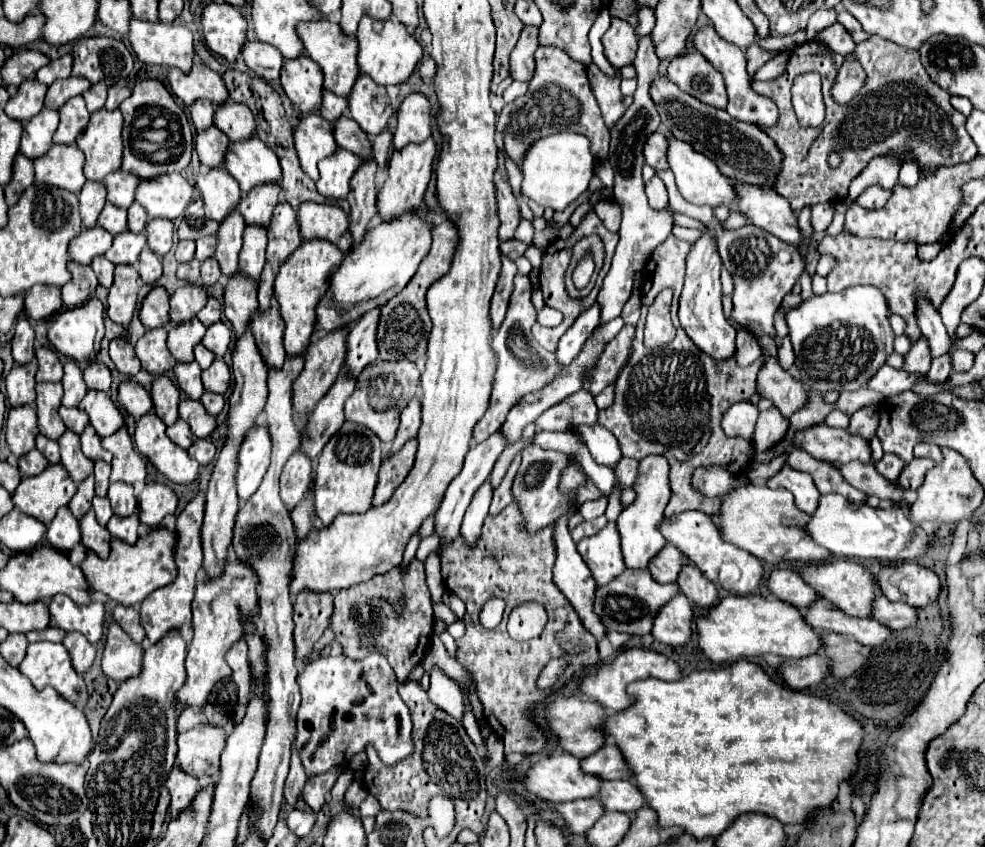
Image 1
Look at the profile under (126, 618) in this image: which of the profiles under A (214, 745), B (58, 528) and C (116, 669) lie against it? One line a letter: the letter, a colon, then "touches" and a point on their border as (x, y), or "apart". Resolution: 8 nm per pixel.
A: apart
B: apart
C: touches (128, 632)

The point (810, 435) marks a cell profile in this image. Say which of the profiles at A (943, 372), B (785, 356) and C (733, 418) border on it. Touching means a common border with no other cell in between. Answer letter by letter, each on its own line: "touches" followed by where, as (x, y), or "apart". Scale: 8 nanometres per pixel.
A: apart
B: apart
C: apart

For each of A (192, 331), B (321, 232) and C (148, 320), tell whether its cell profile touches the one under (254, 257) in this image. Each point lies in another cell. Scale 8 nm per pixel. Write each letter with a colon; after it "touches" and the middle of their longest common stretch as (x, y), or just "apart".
A: apart
B: apart
C: apart

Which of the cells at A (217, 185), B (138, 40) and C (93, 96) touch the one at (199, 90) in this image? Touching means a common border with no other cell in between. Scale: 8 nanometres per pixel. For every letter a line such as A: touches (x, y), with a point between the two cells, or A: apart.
A: apart
B: touches (181, 69)
C: apart

